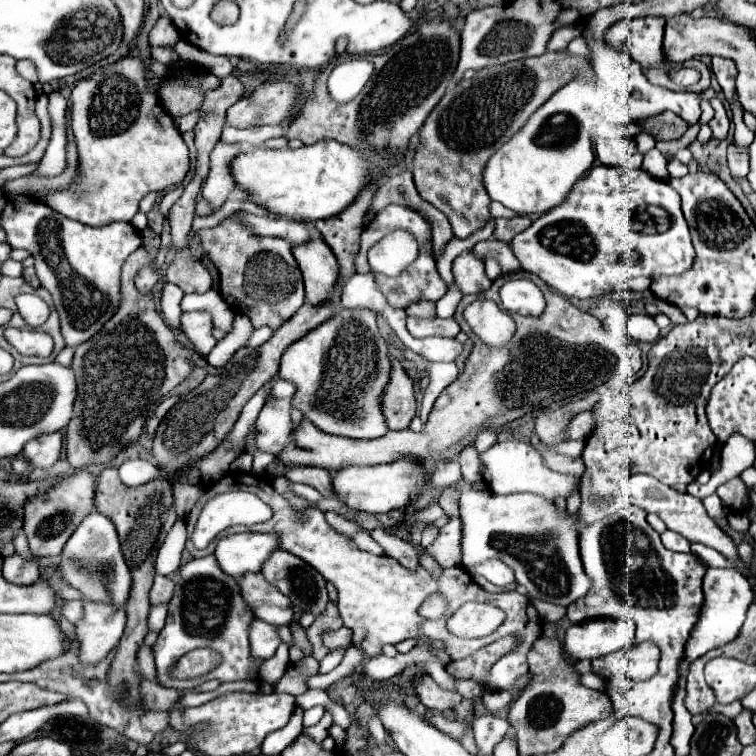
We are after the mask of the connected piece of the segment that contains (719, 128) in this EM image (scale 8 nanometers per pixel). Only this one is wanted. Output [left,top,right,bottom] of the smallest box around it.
[708,96,728,138]

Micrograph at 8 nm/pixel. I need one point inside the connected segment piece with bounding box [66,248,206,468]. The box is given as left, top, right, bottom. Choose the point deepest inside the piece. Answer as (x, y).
(122, 373)

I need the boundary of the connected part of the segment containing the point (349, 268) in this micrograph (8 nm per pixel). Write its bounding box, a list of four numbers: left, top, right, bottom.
[316,184,378,296]

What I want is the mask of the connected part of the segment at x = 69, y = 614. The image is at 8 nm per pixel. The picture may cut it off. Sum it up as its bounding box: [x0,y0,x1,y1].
[62,600,84,624]

